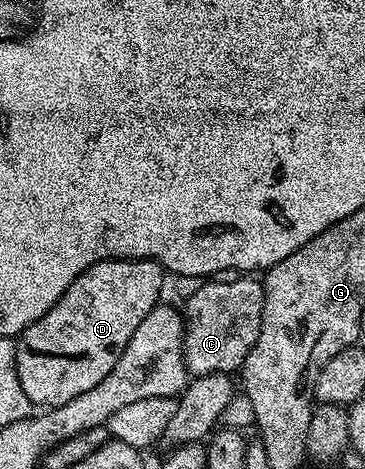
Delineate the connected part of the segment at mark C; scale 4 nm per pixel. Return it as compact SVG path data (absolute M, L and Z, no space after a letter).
M242 276L231 283L225 280L206 280L186 302L184 321L186 341L184 357L191 375L229 374L241 371L248 352L260 336L264 312L264 288L254 276Z

